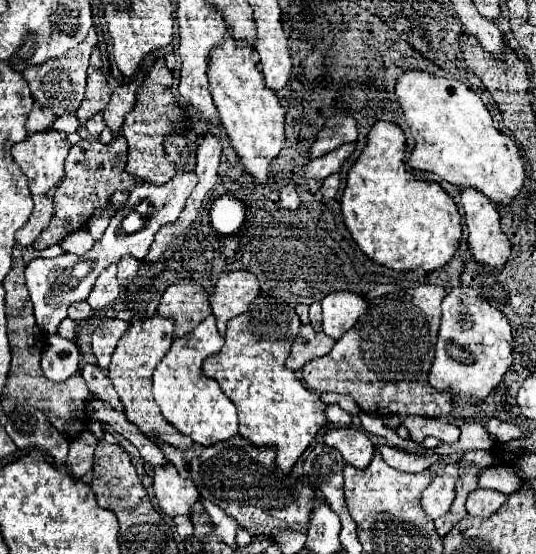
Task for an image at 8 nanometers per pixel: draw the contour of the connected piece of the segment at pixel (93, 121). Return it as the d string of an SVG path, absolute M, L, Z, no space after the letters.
M96 114L96 116L92 116L84 126L84 132L82 132L82 138L98 138L100 136L100 132L106 128L106 124L104 124L104 118L102 118L102 114Z

